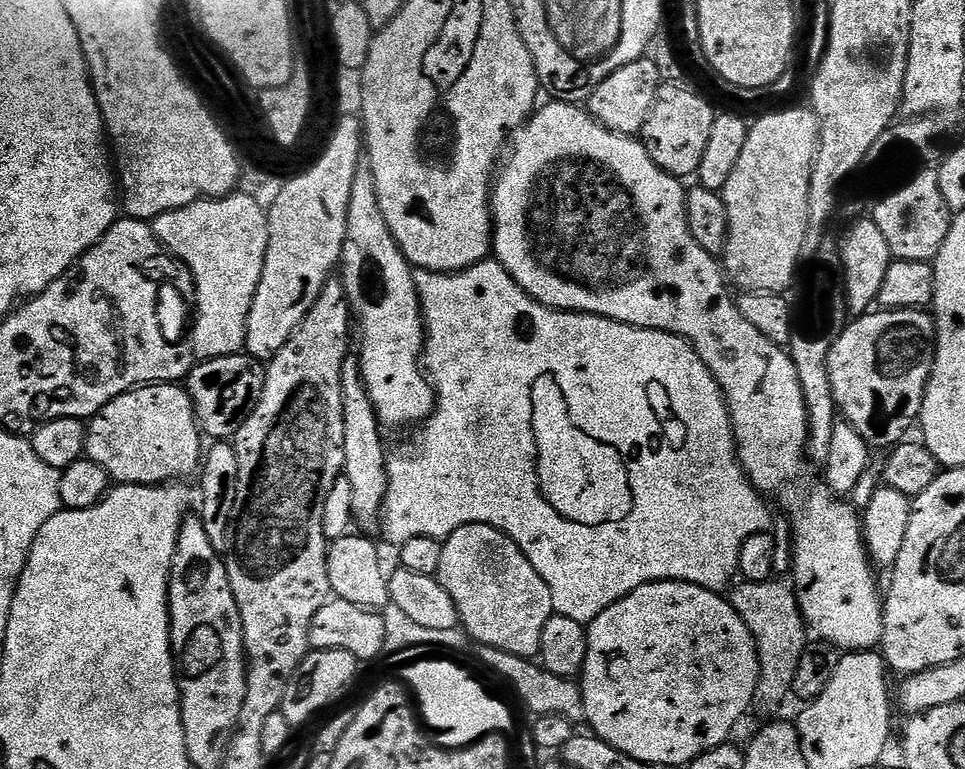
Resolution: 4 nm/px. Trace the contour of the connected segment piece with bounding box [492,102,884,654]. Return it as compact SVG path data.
M552 102L549 108L542 108L522 128L522 132L525 132L532 140L517 142L516 149L513 150L512 157L508 160L508 165L505 168L503 165L499 169L494 180L492 189L492 219L494 221L492 246L495 259L499 260L500 265L512 275L514 282L518 282L518 286L526 294L530 294L530 298L534 298L540 304L545 304L547 308L555 308L558 312L588 312L591 316L617 320L634 328L673 332L675 336L680 336L683 340L691 343L692 349L702 358L702 362L708 367L710 374L724 391L724 399L728 402L728 413L732 415L732 429L736 435L736 453L740 455L740 465L744 467L744 472L748 475L748 481L761 494L773 492L776 496L785 496L788 499L788 508L792 511L793 516L791 516L793 522L791 523L792 566L790 580L791 578L793 580L791 580L791 583L794 585L797 605L800 607L805 624L813 633L816 631L820 635L817 637L823 643L831 644L833 648L843 650L845 653L866 652L875 649L884 633L884 602L881 585L880 588L876 585L877 569L868 554L868 547L864 545L864 526L861 513L856 511L851 503L837 498L823 479L811 480L810 477L804 476L804 471L807 470L808 466L810 467L809 461L806 459L808 412L795 362L792 361L789 353L781 345L770 342L770 338L766 338L766 334L762 334L762 330L754 330L754 326L750 326L750 322L746 322L746 318L742 318L739 303L728 297L729 285L726 283L725 273L722 271L717 257L711 256L706 250L702 250L702 246L698 246L698 242L694 242L694 234L690 234L685 185L680 185L683 183L677 177L670 175L668 172L663 172L652 161L650 154L644 149L643 143L636 136L620 136L616 132L611 132L609 128L599 124L592 117L591 112L583 107L572 102Z

